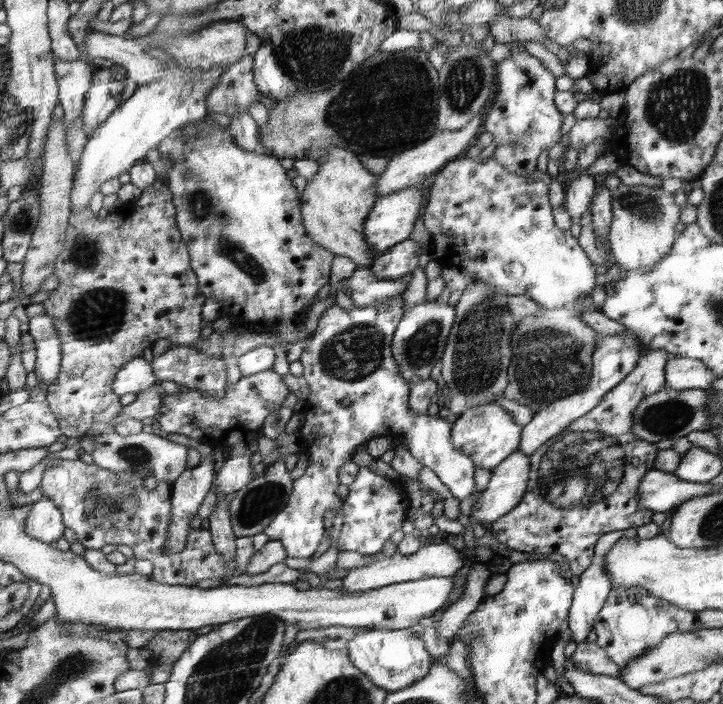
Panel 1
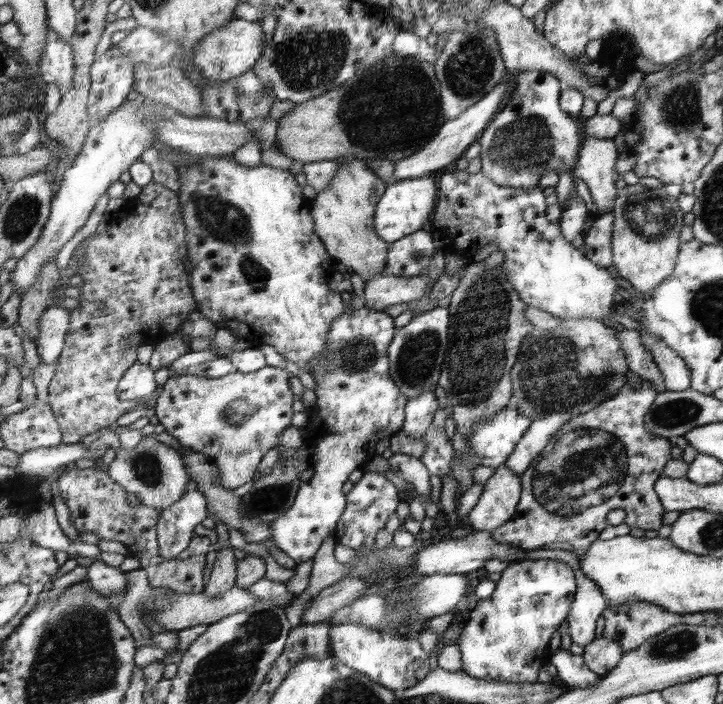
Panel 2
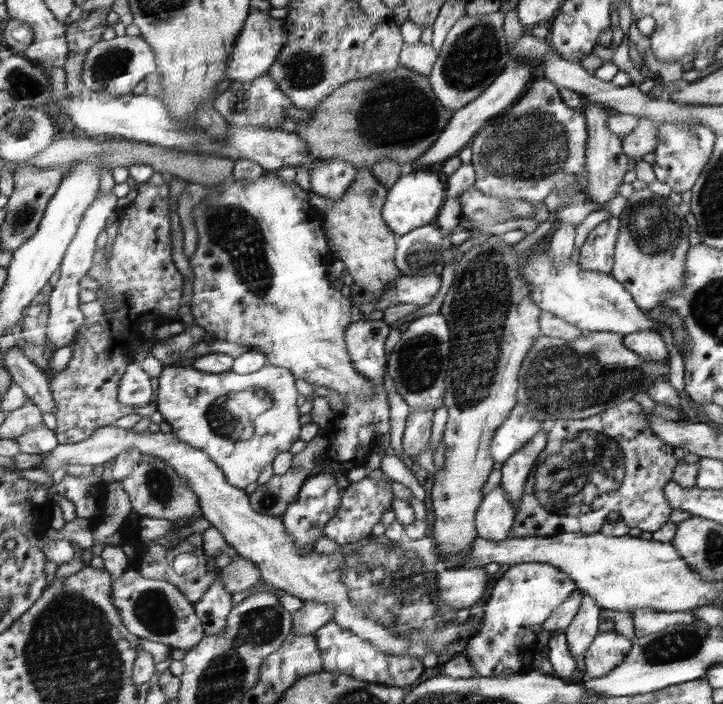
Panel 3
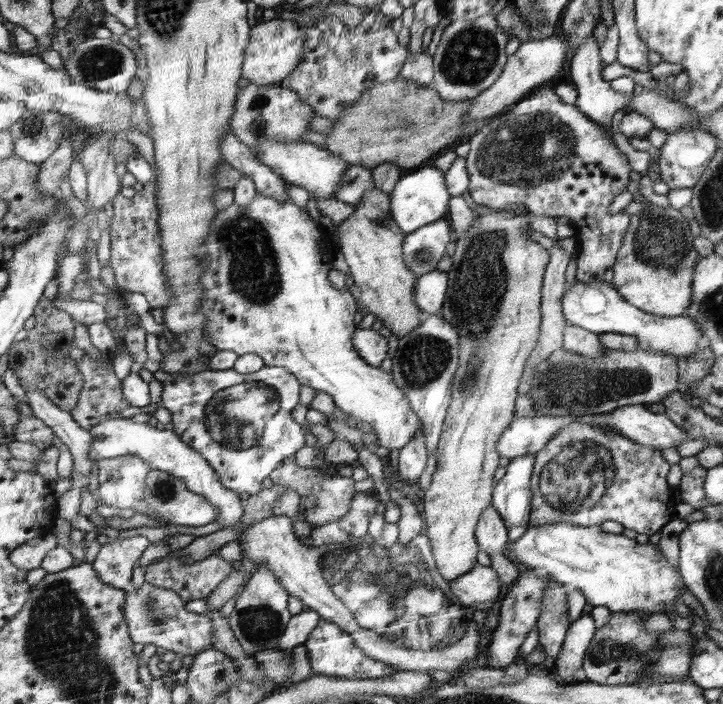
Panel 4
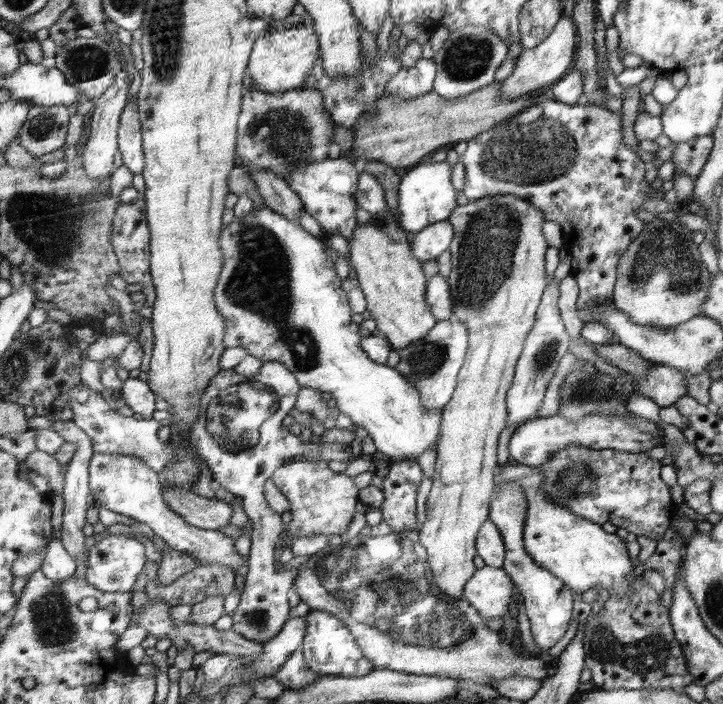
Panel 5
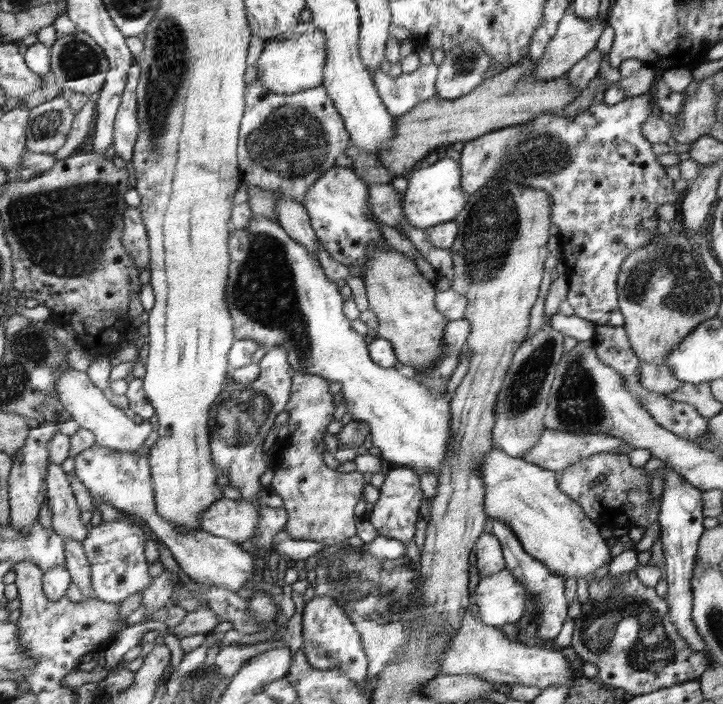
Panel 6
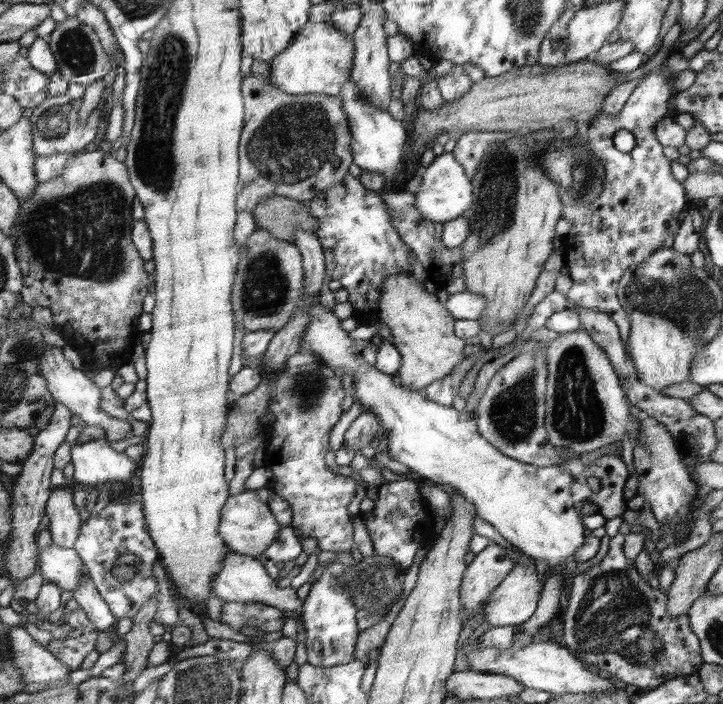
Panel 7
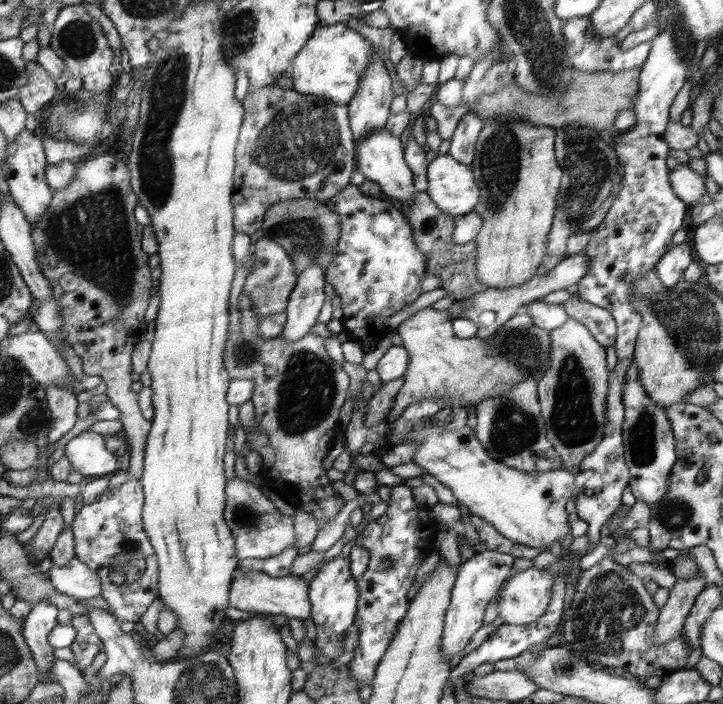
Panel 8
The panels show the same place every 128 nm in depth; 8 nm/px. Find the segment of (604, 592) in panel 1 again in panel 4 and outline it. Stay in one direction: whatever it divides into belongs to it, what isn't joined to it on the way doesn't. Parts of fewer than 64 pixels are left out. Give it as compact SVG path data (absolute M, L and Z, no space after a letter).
M582 613L575 622L569 624L566 639L553 668L560 676L561 682L576 682L574 674L583 667L584 657L596 632L596 624L591 613Z

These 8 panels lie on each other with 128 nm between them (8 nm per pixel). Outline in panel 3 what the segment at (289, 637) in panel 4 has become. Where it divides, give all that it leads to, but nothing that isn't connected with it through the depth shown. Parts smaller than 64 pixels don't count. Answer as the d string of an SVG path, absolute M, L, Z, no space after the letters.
M305 602L302 608L294 611L294 634L314 634L316 630L322 629L326 624L333 622L334 609L326 603Z

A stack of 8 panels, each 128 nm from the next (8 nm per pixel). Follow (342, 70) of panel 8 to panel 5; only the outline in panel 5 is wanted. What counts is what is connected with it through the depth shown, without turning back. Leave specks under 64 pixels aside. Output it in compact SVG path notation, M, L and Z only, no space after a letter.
M296 26L259 37L255 41L251 62L248 63L248 74L254 81L252 88L266 93L300 89L306 84L318 55L319 38L314 27Z

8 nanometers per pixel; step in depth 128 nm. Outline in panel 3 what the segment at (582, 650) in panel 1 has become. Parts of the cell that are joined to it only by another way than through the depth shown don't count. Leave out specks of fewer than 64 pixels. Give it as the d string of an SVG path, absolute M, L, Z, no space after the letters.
M600 632L584 653L587 678L600 678L615 670L630 653L633 643L618 632Z

